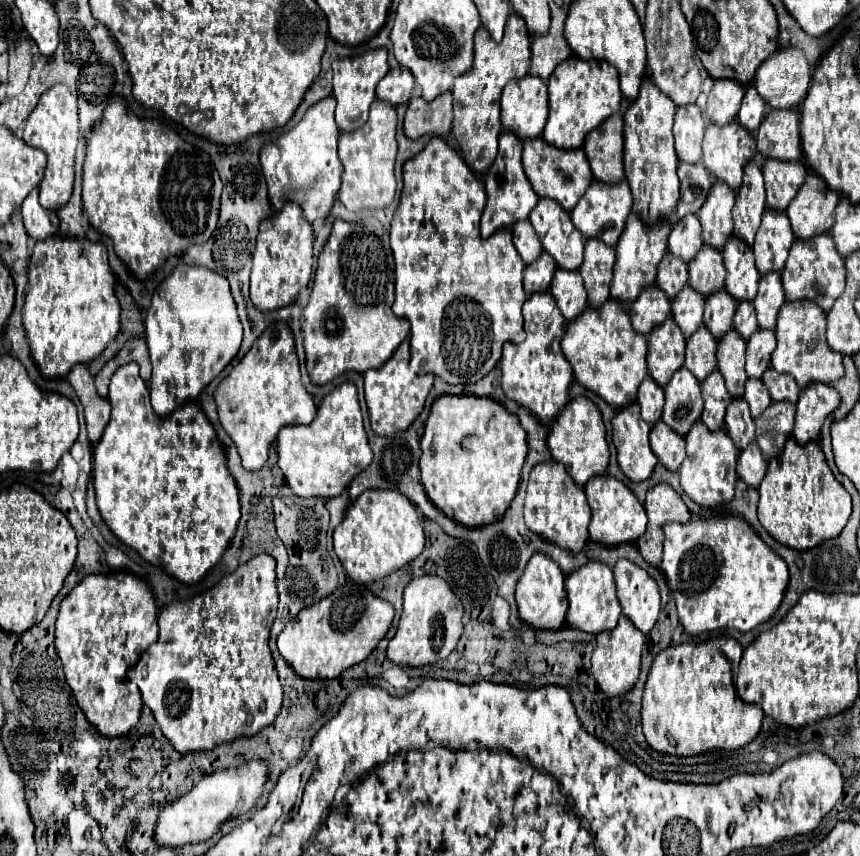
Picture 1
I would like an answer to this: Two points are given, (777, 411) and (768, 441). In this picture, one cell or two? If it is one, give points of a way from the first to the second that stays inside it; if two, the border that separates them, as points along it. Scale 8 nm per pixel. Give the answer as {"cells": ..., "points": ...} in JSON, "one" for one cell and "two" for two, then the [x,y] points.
{"cells":"one","points":[[769,418]]}

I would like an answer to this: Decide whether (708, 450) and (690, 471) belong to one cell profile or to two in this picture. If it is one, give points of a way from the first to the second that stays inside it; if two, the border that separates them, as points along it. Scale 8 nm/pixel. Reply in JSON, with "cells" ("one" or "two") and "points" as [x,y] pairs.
{"cells":"one","points":[[699,459]]}

